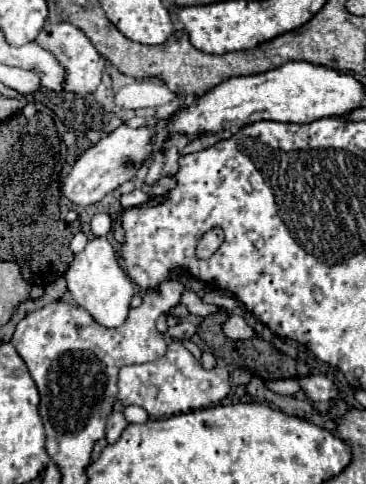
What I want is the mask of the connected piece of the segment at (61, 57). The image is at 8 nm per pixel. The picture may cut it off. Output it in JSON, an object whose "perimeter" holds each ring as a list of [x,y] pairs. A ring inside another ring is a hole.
{"perimeter":[[[45,23],[41,33],[37,35],[35,43],[41,45],[43,49],[47,49],[65,67],[63,87],[67,91],[77,93],[77,95],[89,95],[97,89],[97,85],[101,83],[101,69],[99,69],[101,55],[93,47],[93,43],[87,39],[87,35],[83,35],[81,29],[77,29],[71,23]]]}

